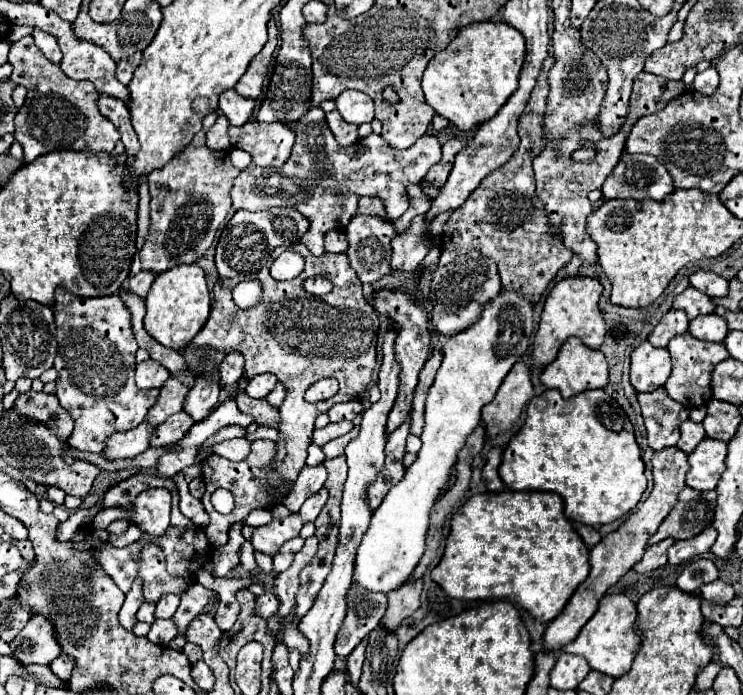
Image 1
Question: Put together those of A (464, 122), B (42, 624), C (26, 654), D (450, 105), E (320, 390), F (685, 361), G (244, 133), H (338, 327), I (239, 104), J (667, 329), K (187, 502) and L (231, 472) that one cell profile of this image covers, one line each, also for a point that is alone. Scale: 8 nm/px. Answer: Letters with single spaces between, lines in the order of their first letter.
A D
B C
E
F
G
H
I
J
K
L

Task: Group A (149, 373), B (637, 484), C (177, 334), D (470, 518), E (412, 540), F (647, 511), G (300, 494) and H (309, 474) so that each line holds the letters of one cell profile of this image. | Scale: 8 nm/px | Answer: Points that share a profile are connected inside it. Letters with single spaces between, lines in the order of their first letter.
A
B
C
D
E
F
G H

